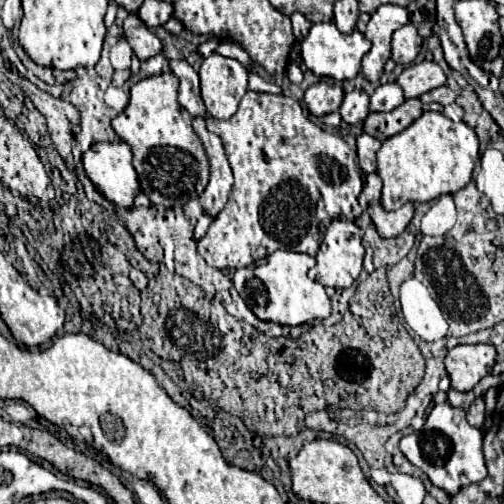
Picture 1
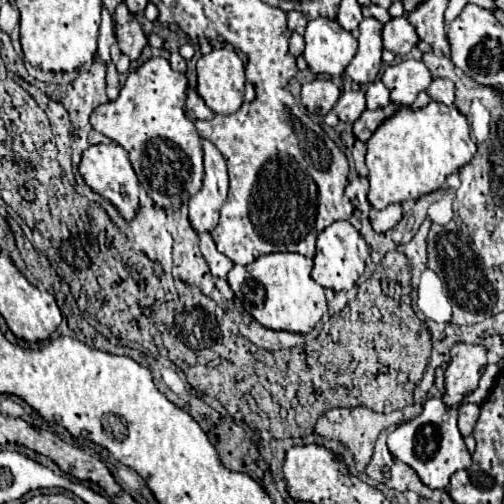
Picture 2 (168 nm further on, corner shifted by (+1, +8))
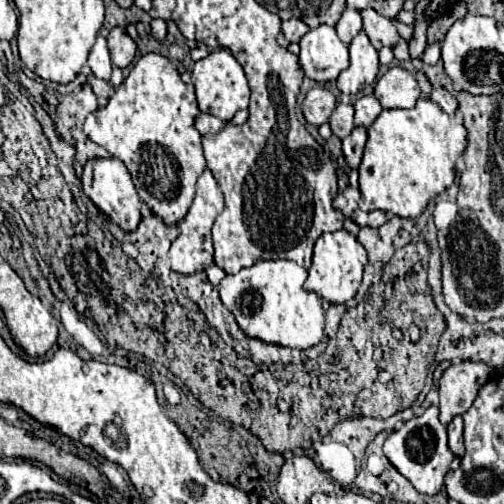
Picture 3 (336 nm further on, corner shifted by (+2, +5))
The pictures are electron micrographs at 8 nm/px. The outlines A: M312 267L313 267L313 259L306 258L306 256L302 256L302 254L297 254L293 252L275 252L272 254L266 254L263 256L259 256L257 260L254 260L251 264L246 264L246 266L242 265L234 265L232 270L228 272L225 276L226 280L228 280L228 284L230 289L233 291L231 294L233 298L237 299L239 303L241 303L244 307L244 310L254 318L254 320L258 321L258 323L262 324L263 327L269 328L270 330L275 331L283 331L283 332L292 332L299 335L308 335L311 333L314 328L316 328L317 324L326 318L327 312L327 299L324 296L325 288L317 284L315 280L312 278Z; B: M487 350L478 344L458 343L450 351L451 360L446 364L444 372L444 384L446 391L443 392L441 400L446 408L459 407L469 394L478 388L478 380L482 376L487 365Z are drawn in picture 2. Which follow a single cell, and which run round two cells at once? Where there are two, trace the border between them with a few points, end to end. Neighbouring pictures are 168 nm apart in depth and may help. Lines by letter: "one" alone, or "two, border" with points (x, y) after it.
A: one
B: one

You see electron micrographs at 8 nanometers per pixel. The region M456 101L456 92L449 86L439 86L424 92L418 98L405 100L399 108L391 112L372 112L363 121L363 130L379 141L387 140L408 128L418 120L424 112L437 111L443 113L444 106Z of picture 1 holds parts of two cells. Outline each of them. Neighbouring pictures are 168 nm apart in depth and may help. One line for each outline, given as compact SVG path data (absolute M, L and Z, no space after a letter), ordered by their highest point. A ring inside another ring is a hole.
M439 86L439 88L424 92L423 95L419 96L418 100L427 104L436 102L444 107L456 101L456 92L450 89L449 86Z
M418 98L406 99L399 108L391 110L391 112L370 111L363 121L363 130L373 138L384 141L411 126L424 112L437 111L443 113L443 108L442 104L436 102L427 104Z

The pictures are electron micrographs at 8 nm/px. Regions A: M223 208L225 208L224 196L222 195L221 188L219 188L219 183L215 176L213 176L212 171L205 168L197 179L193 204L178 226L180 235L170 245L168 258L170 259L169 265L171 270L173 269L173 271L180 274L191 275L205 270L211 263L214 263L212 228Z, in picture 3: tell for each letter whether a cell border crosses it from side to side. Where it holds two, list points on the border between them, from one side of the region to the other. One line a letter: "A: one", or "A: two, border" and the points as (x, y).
A: one

